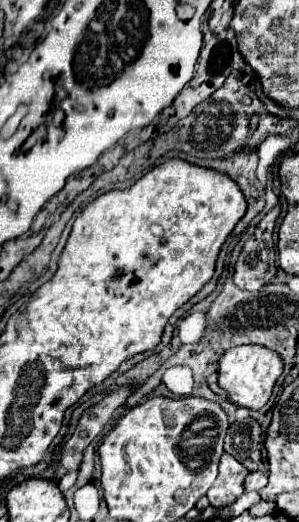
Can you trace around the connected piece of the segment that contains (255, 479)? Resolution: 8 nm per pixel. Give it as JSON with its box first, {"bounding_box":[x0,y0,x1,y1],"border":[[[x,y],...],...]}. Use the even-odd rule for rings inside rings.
{"bounding_box":[245,470,267,490],"border":[[[257,470],[257,472],[251,472],[247,478],[245,478],[245,488],[247,490],[261,490],[267,486],[267,474]]]}

